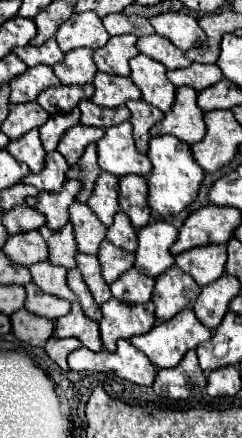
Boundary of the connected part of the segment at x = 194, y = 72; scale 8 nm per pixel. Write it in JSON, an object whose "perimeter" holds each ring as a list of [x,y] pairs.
{"perimeter":[[[192,64],[182,70],[170,70],[168,78],[176,86],[192,86],[196,92],[202,92],[204,88],[216,84],[222,80],[222,70],[214,64]]]}

